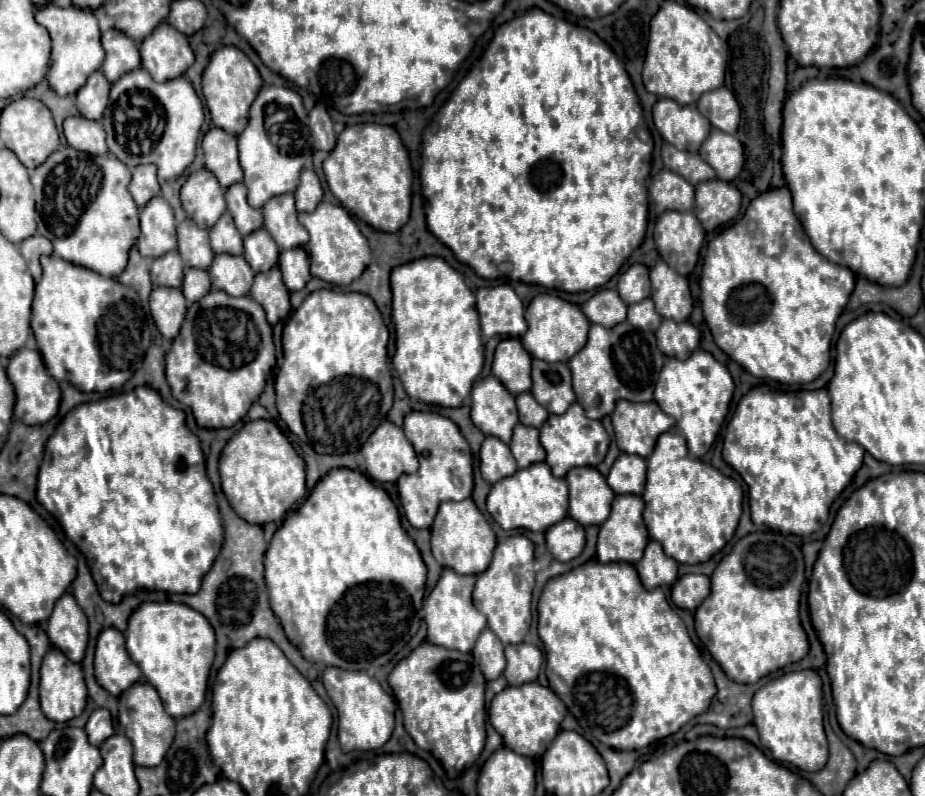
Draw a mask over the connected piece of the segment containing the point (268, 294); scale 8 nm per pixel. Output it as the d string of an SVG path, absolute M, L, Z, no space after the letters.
M271 268L267 272L259 272L255 274L255 282L251 284L251 298L255 298L267 312L267 320L271 324L277 324L279 320L283 320L289 310L289 290L281 280L279 268Z

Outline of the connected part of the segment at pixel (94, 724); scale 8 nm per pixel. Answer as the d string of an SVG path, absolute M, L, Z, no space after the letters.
M97 708L87 724L85 724L85 732L87 732L87 738L93 746L101 746L103 740L107 740L115 730L113 730L113 718L109 714L109 710L105 708Z

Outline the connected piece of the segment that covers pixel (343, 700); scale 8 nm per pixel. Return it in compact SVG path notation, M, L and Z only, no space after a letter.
M331 666L323 672L323 684L337 708L339 744L343 752L375 750L389 740L395 726L395 700L381 688L381 684L373 676L361 670L339 670Z

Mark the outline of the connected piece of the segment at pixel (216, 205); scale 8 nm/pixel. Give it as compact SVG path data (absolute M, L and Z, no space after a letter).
M201 168L191 174L181 188L183 210L197 222L197 226L211 228L225 212L225 196L217 178Z

